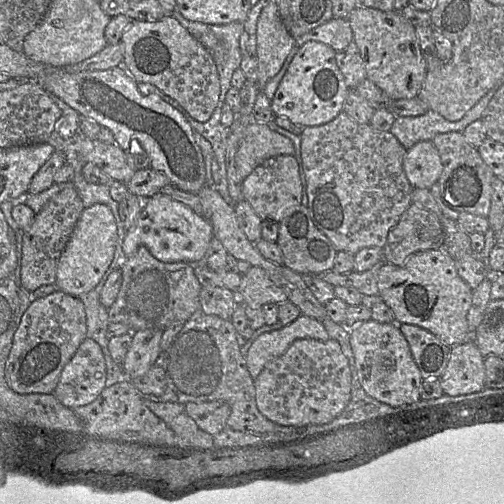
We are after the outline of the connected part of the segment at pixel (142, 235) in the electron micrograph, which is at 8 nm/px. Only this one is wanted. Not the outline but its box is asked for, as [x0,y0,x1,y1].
[123,193,213,263]

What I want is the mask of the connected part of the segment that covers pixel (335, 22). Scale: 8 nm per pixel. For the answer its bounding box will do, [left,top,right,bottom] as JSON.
[295,18,353,52]

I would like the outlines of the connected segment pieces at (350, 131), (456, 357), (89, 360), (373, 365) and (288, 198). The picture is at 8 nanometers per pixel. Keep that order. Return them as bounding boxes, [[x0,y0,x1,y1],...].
[[300,111,413,255],[440,339,485,396],[53,337,106,408],[350,319,423,406],[242,155,301,223]]

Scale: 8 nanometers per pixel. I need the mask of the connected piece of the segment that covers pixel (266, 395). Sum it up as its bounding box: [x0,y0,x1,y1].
[255,339,351,426]

